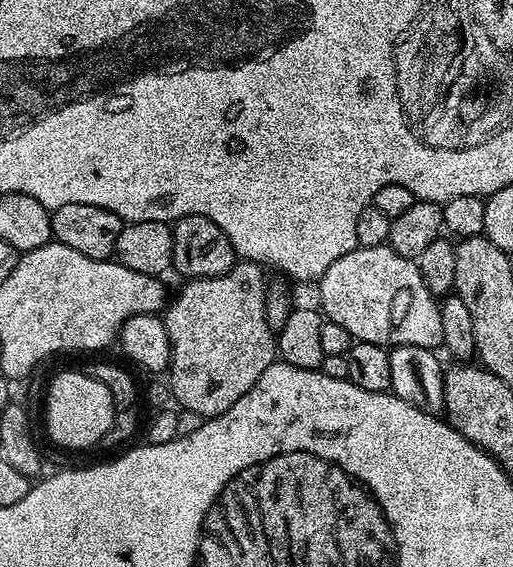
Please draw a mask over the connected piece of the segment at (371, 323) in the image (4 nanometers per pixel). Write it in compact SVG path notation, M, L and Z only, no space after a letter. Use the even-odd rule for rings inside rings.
M361 247L346 253L346 257L338 257L330 269L318 280L320 286L319 310L323 318L329 323L342 325L352 335L353 340L361 343L373 343L379 347L401 347L402 345L418 345L429 349L436 349L444 342L442 337L441 304L437 296L432 295L426 287L419 265L416 261L394 253L392 248Z

